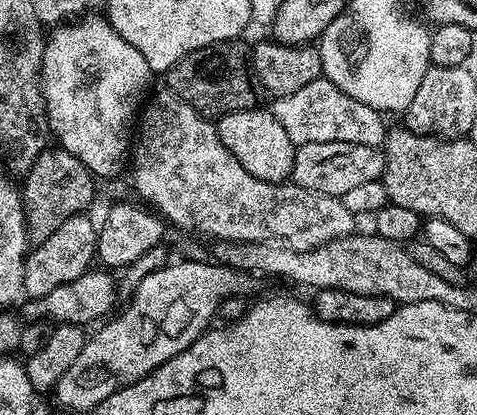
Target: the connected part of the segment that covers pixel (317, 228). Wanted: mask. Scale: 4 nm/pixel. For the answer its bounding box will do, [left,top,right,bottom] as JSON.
[130,90,354,252]

